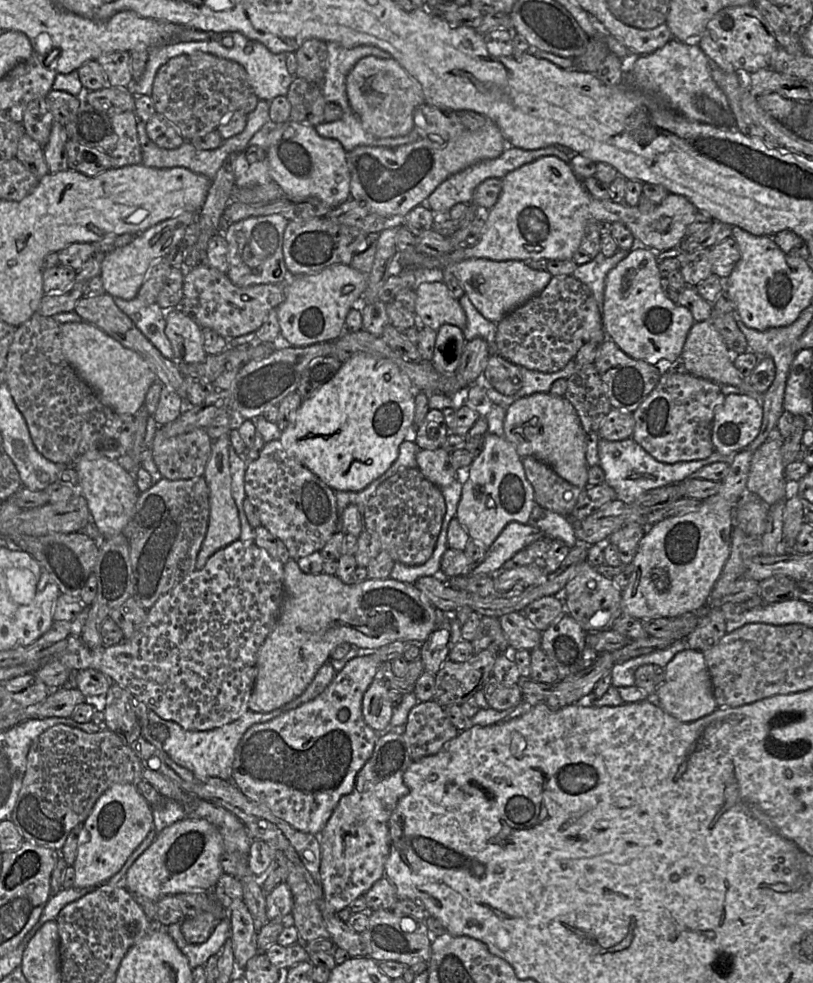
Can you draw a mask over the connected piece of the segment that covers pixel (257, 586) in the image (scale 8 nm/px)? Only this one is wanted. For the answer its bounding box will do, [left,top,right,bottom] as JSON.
[54,540,284,731]

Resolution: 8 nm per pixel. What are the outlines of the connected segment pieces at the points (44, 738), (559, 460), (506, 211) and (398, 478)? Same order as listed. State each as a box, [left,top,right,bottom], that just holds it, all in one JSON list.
[[10,725,145,851],[504,393,588,489],[398,156,698,270],[363,467,446,566]]

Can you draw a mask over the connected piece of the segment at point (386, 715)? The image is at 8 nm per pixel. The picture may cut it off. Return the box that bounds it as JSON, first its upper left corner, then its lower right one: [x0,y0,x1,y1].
[362,675,393,733]

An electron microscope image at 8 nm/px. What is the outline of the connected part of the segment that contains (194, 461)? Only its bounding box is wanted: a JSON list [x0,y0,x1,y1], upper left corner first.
[150,427,213,480]

